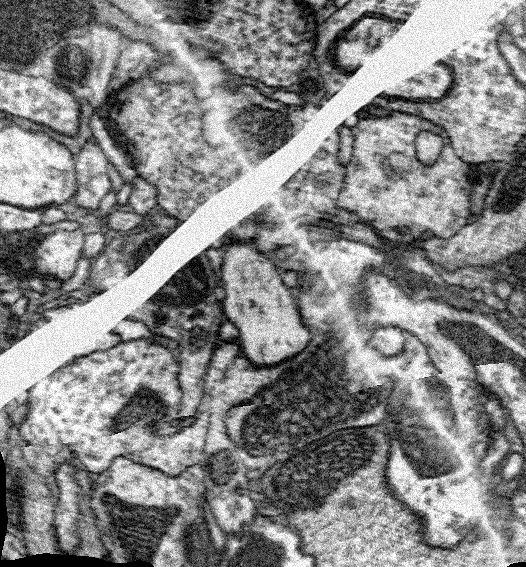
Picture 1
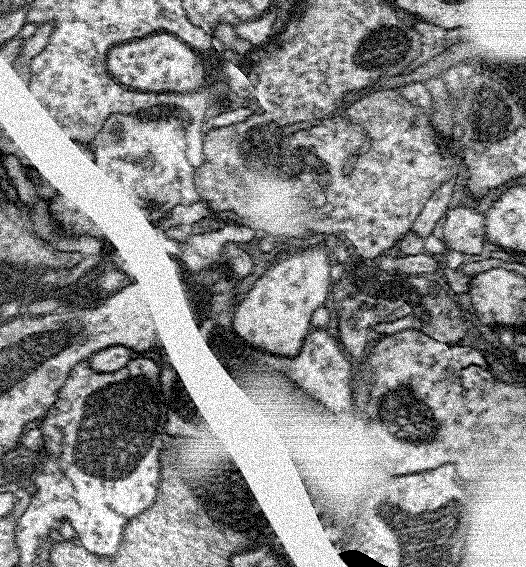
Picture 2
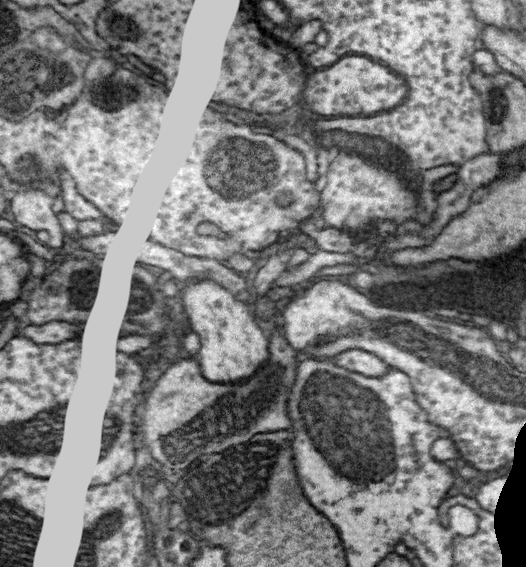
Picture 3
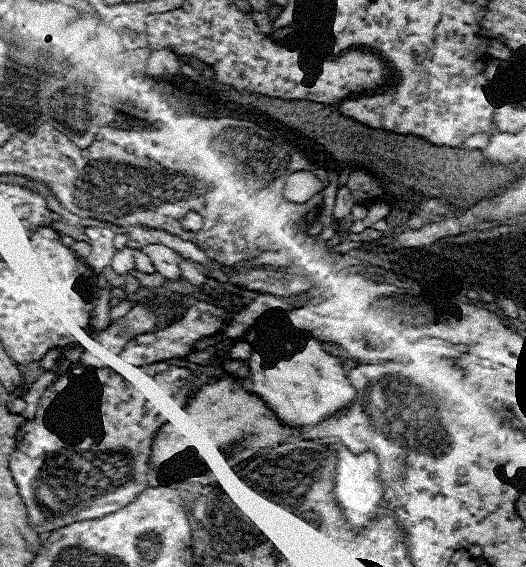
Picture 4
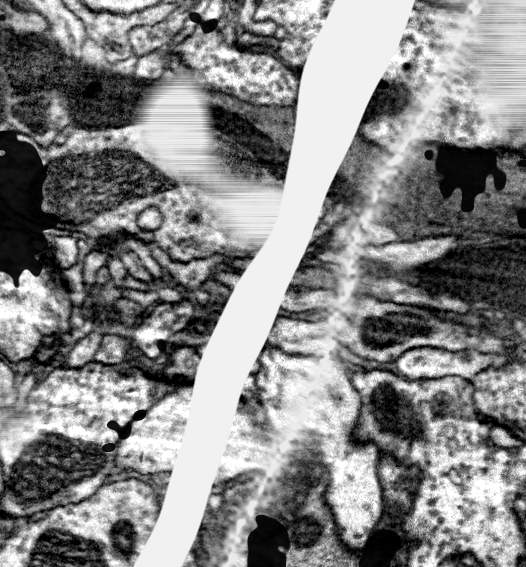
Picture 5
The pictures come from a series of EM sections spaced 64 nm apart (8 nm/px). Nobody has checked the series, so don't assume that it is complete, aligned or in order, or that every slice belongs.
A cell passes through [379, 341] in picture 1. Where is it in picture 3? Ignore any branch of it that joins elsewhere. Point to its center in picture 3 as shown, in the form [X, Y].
[359, 361]

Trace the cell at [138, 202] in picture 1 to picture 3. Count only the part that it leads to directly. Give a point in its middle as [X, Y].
[89, 227]

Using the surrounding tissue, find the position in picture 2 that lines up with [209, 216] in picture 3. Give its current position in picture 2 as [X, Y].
[303, 195]

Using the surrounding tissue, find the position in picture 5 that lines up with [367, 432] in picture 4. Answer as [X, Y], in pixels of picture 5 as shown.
[365, 438]

